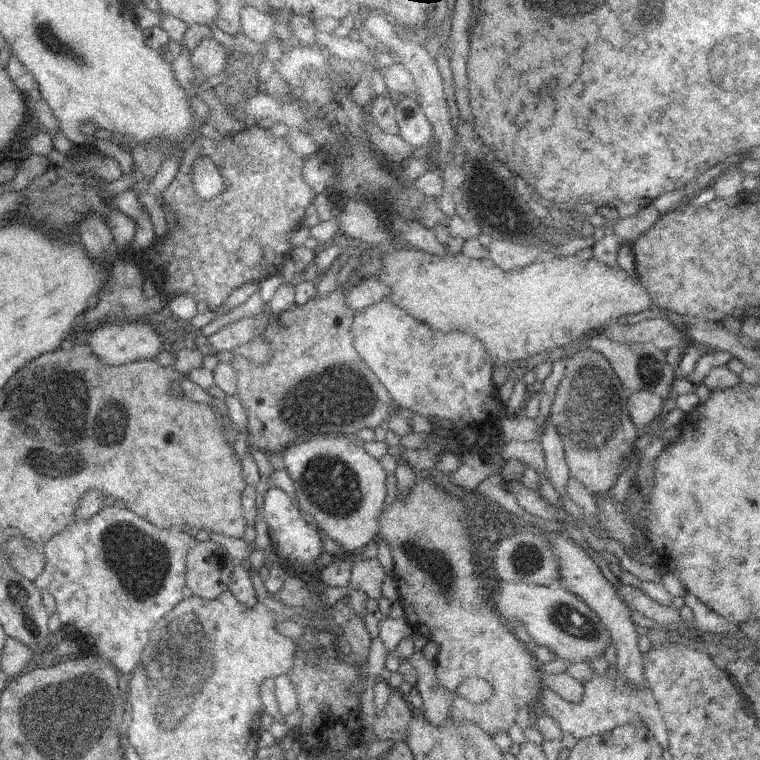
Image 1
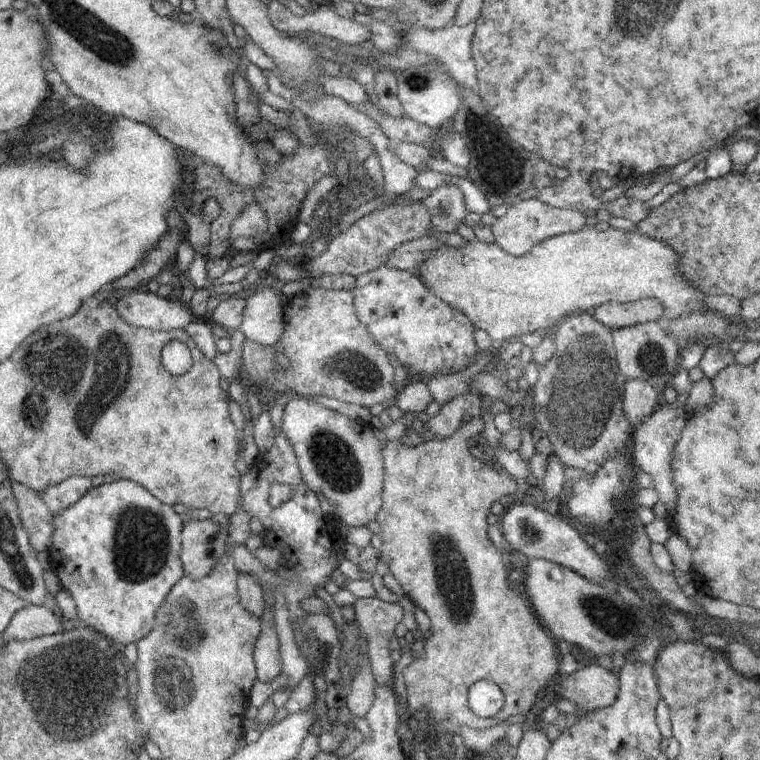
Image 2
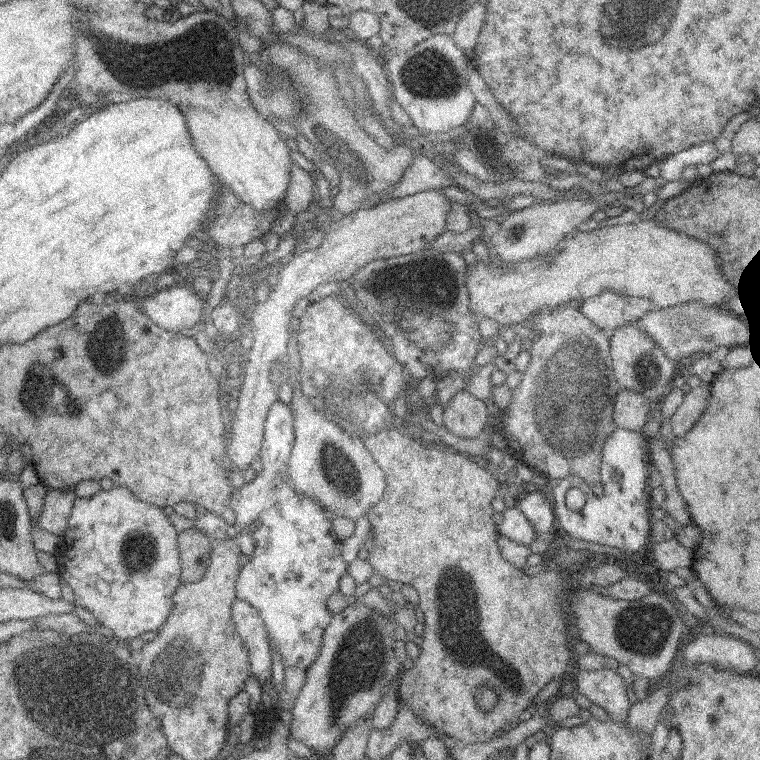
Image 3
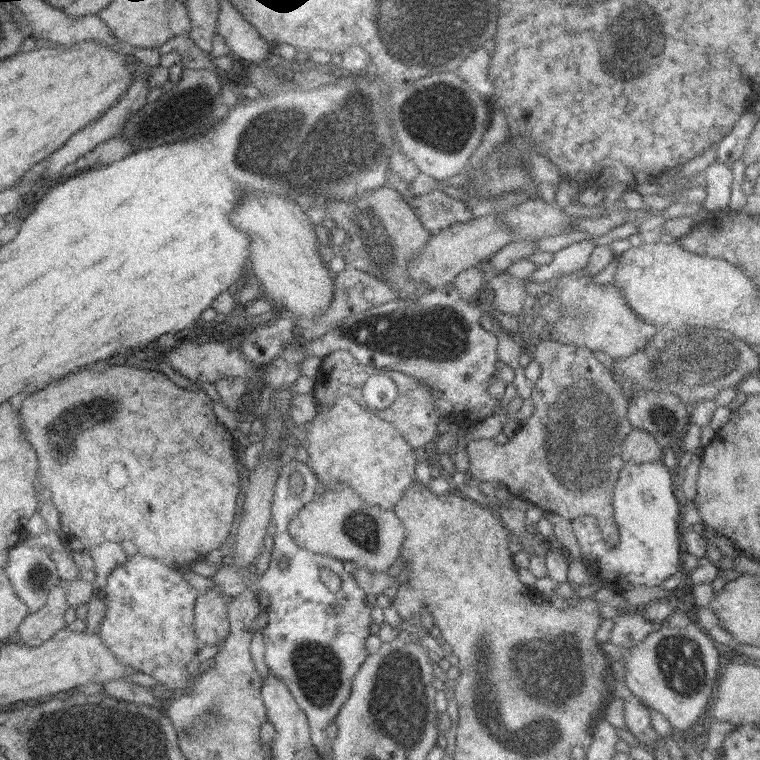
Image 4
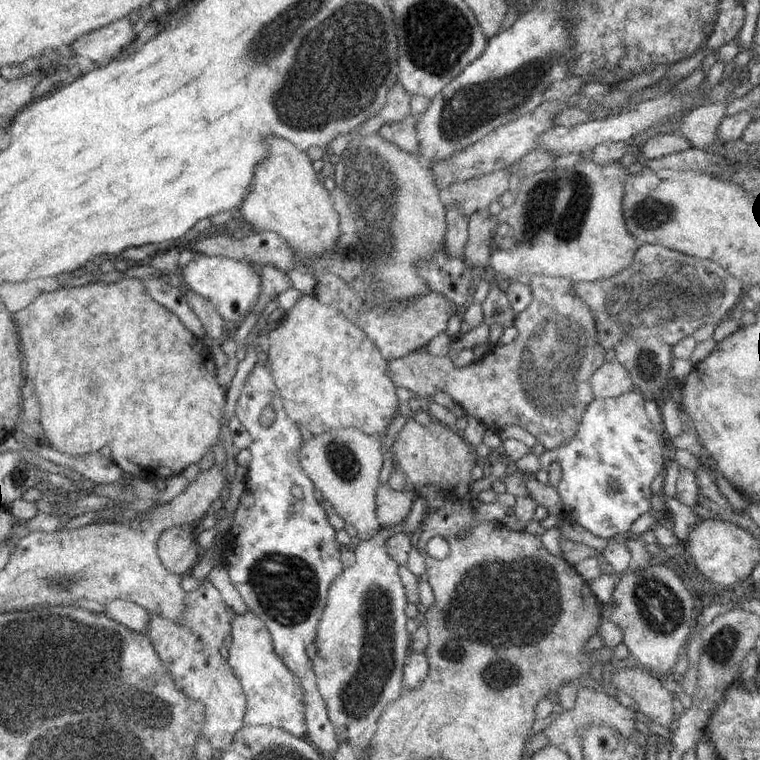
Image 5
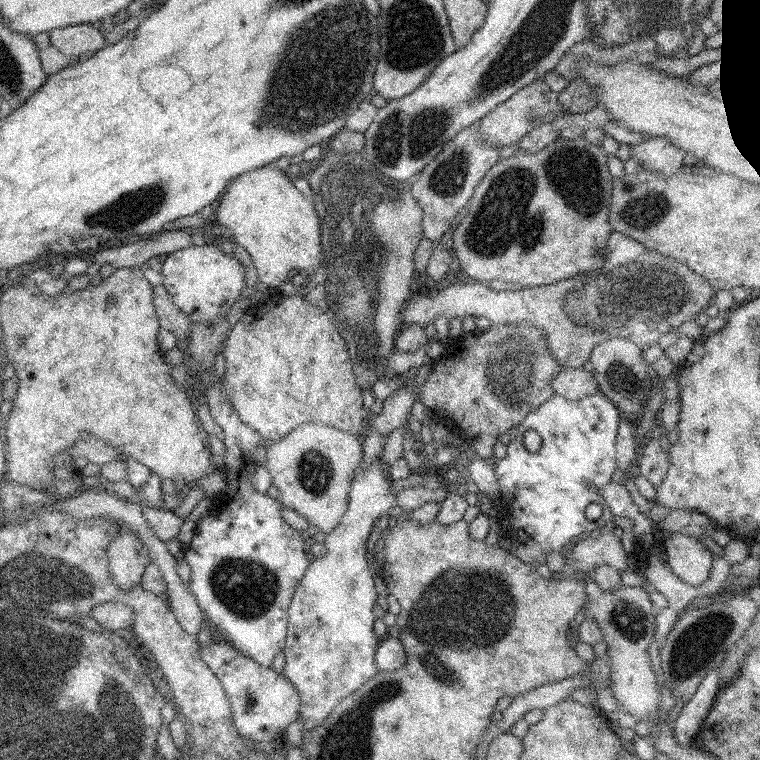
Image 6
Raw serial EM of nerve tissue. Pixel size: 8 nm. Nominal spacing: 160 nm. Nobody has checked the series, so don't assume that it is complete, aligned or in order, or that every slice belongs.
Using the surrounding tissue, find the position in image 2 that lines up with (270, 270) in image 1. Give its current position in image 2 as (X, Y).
(272, 241)

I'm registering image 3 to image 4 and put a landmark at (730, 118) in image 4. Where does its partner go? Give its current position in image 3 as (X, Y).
(730, 90)

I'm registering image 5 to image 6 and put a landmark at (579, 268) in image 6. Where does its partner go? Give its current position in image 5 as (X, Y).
(611, 268)

